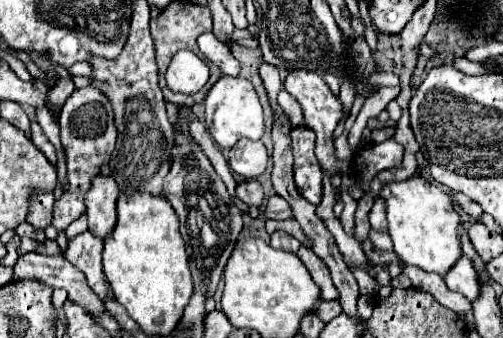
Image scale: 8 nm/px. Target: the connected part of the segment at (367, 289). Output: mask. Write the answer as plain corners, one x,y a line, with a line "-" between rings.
349,266
349,269
354,273
354,277
359,285
360,294
375,297
380,289
376,280
369,276
366,271
356,269
353,266

